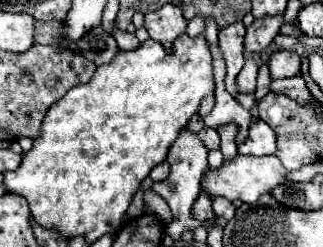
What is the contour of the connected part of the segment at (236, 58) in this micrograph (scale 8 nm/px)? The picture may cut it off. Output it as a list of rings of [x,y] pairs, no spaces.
[[[241,21],[231,23],[227,29],[219,31],[219,47],[221,47],[225,63],[227,63],[225,87],[233,97],[237,97],[237,93],[239,93],[237,87],[235,87],[235,77],[241,71],[241,65],[245,61],[243,37],[245,37],[245,25]]]

